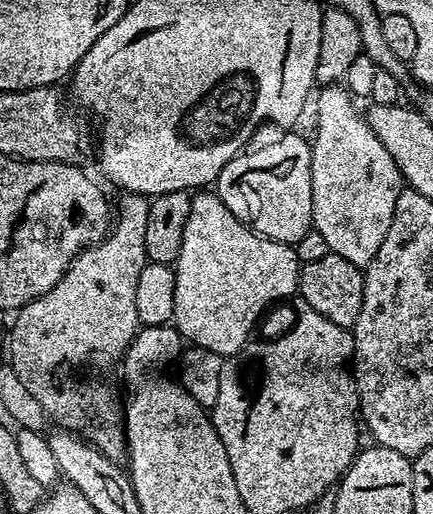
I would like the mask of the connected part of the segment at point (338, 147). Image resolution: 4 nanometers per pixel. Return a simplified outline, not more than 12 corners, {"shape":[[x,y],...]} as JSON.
{"shape":[[318,94],[313,229],[366,268],[401,175],[356,99]]}

